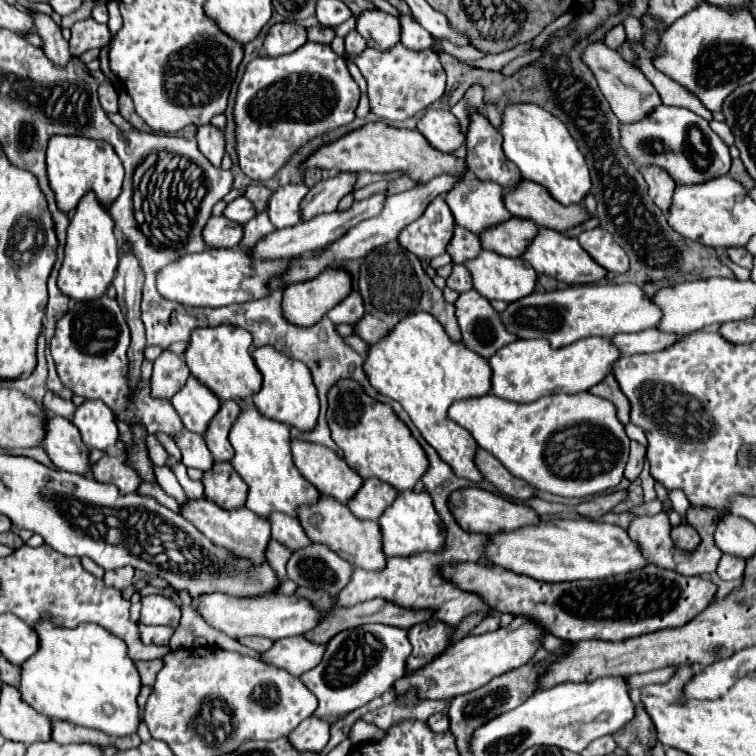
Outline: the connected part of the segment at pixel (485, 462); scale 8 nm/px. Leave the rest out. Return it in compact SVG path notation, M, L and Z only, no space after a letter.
M478 447L476 455L474 455L474 463L476 463L478 471L482 473L482 477L486 481L490 481L500 493L504 493L508 497L514 497L514 499L520 499L520 501L534 495L534 489L528 483L524 483L522 479L508 473L504 469L504 465L500 465L500 461L494 459L488 451Z

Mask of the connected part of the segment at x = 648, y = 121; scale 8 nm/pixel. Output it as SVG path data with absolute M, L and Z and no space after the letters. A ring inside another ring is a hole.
M660 105L652 115L644 117L640 123L620 123L620 147L628 151L632 163L638 171L642 171L646 165L660 167L662 171L668 171L668 175L680 183L680 185L692 185L692 183L706 183L708 179L716 179L720 175L726 175L730 171L730 153L728 145L710 129L708 121L692 113L684 107L672 107L672 105ZM698 127L702 131L704 143L708 147L708 153L698 153L688 143L688 129ZM696 153L696 163L692 161L692 155Z

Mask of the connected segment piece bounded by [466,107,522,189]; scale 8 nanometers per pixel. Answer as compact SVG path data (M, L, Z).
M468 107L468 131L466 131L466 163L470 173L482 181L500 183L504 189L518 187L520 171L506 159L502 151L502 137L492 123L478 111Z

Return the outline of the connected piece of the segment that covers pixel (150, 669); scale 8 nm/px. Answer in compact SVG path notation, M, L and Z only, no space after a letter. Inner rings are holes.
M154 659L154 661L138 661L136 665L138 665L138 671L140 671L142 683L144 683L144 685L154 685L158 671L164 667L164 661L162 661L162 659Z

